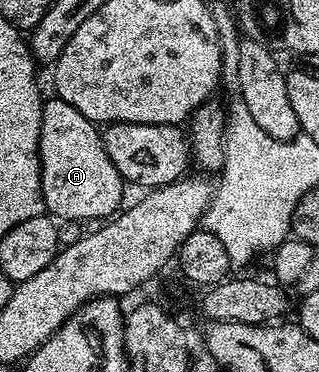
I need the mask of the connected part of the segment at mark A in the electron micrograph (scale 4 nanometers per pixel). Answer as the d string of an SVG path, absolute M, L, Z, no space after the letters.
M47 98L43 102L39 169L46 211L60 221L103 222L114 217L124 203L122 200L125 181L117 166L109 162L109 154L105 154L100 129L89 118L85 118L81 110L73 110L69 102L58 98Z

